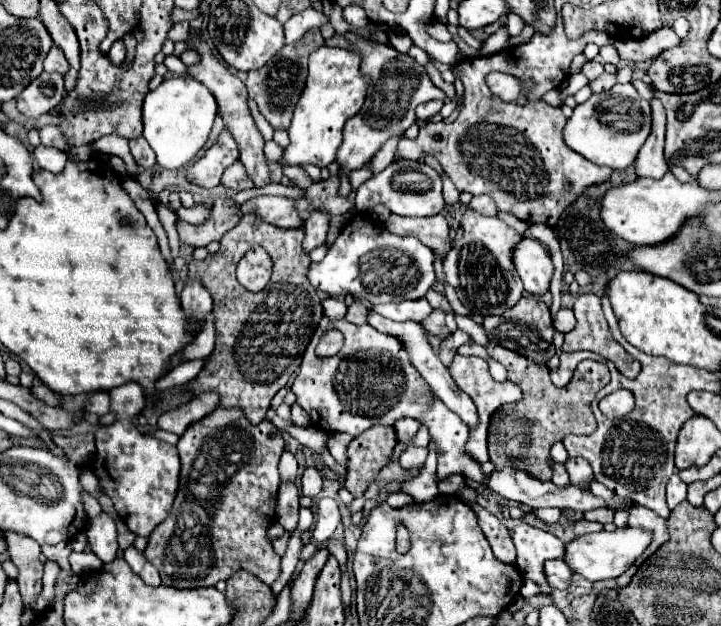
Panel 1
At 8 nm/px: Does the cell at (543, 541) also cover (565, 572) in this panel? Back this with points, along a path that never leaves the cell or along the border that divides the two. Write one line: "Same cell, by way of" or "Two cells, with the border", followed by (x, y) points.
Two cells, with the border (552, 589), (547, 584), (546, 574), (543, 572), (543, 564), (550, 559), (563, 559)

